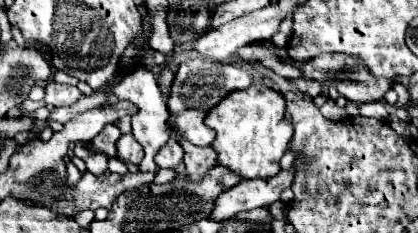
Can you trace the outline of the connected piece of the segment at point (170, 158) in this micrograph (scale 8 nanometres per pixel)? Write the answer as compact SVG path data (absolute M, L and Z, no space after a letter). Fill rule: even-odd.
M170 138L160 150L158 150L158 156L154 156L158 168L178 168L180 162L182 162L182 156L184 156L184 150L182 146Z

